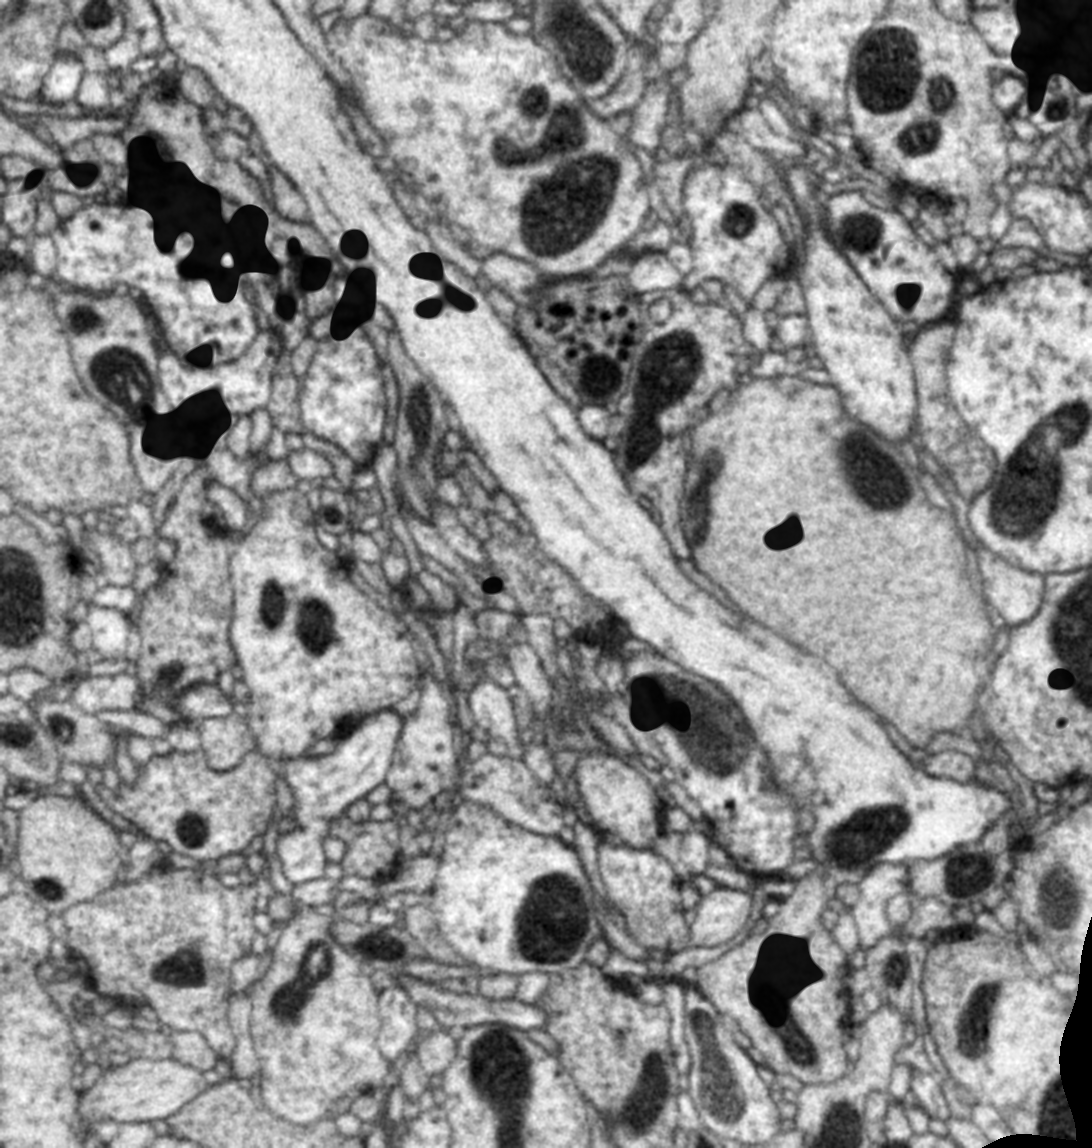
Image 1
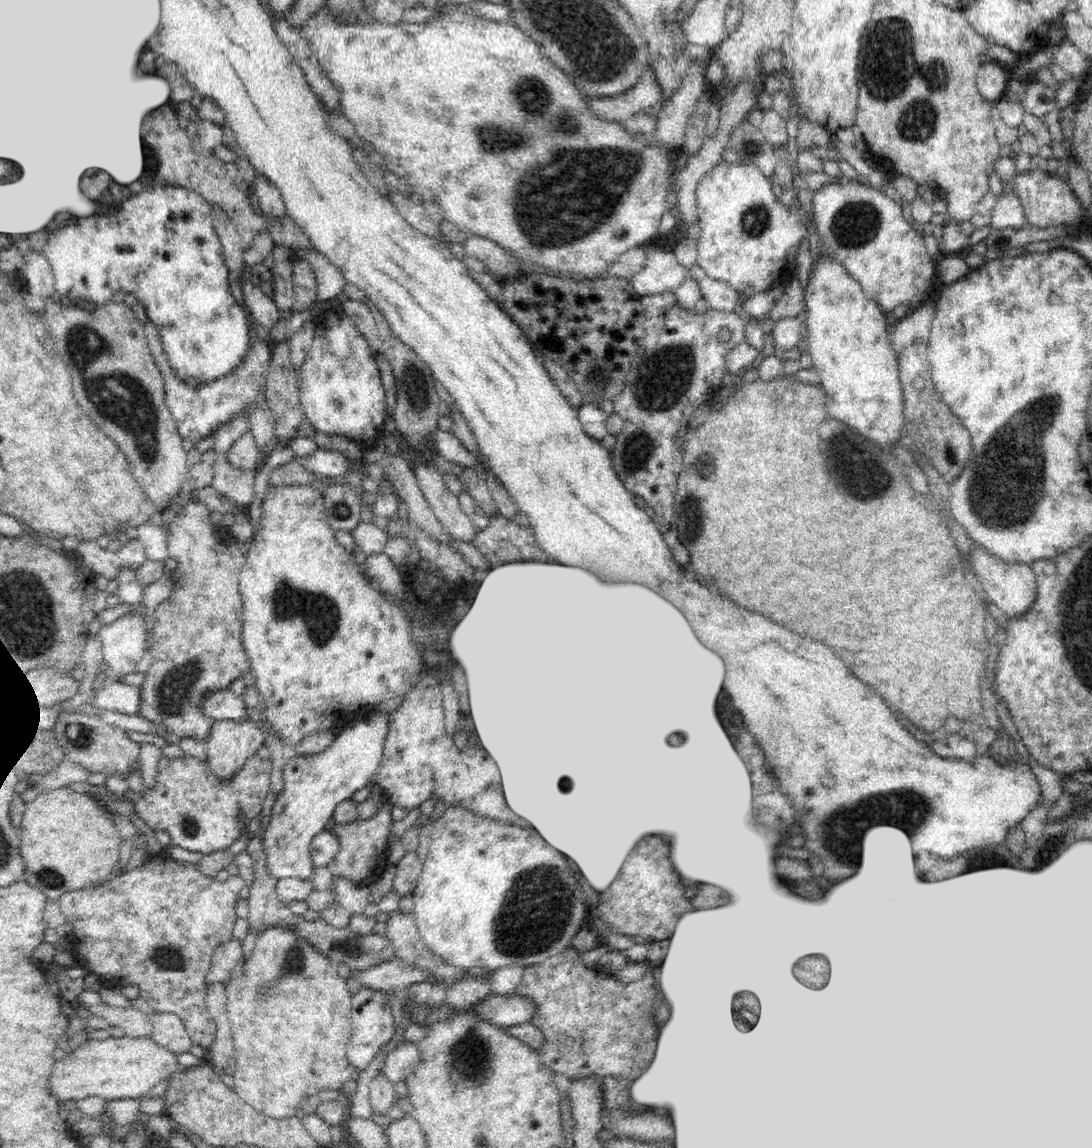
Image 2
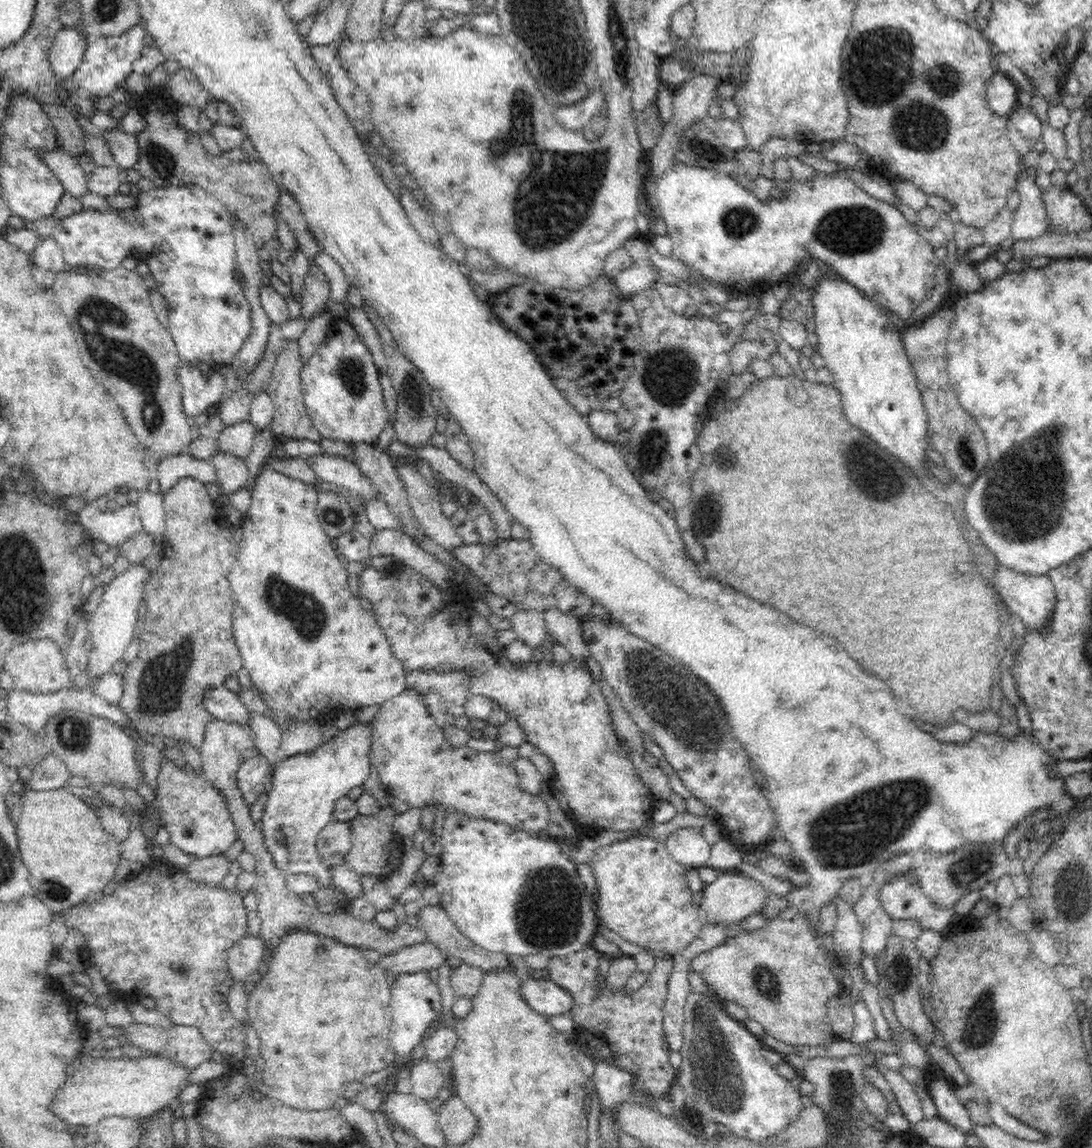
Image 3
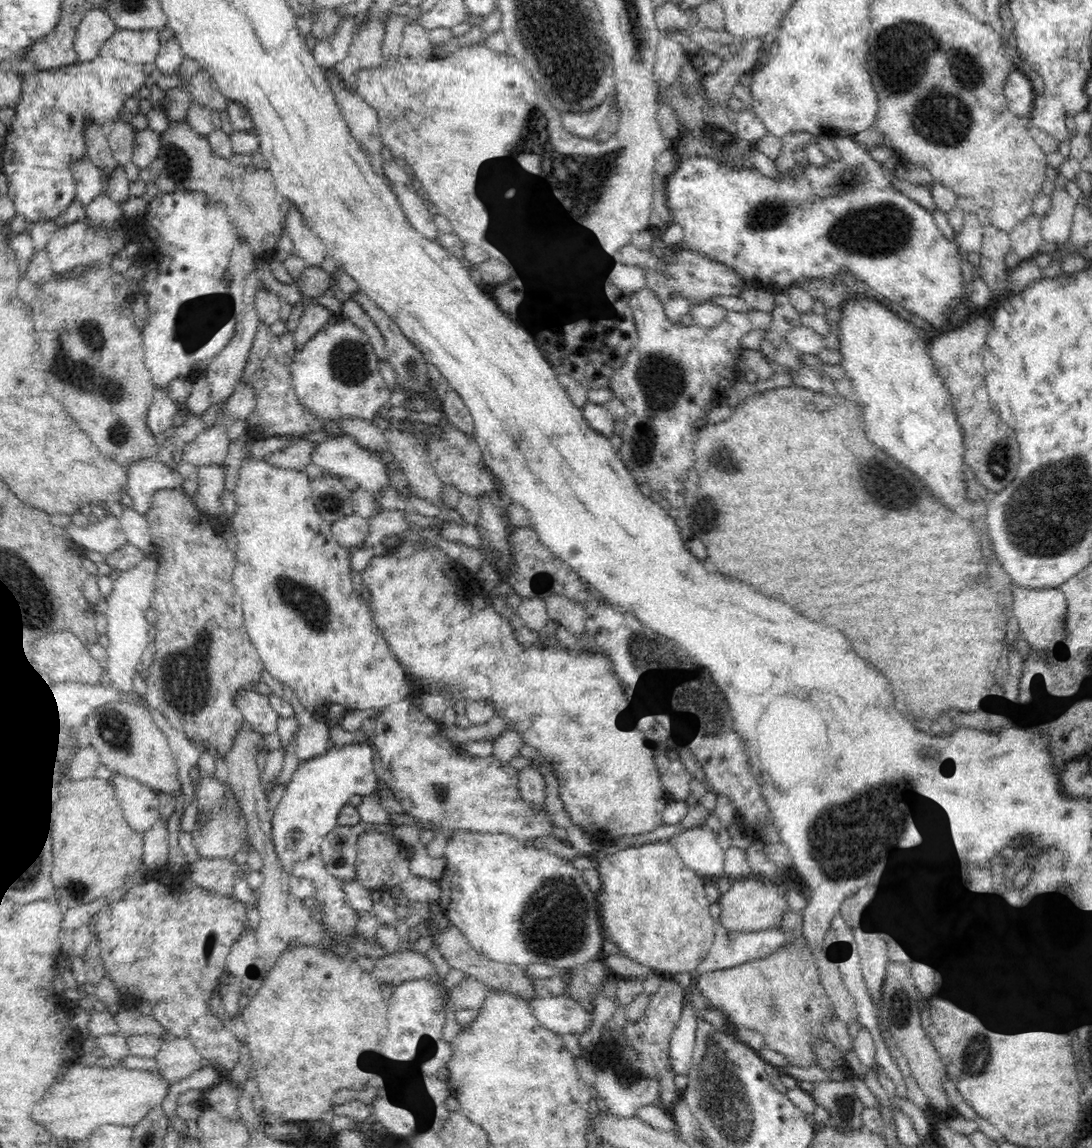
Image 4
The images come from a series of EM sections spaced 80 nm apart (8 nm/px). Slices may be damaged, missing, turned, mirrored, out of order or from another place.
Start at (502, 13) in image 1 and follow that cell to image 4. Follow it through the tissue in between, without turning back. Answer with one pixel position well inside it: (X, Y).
(451, 10)

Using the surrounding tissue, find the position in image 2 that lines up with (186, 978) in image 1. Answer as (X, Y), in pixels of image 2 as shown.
(171, 964)

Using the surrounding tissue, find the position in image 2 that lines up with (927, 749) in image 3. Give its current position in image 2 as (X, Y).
(925, 753)

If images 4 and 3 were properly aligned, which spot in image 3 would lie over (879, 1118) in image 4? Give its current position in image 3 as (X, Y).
(878, 1089)

